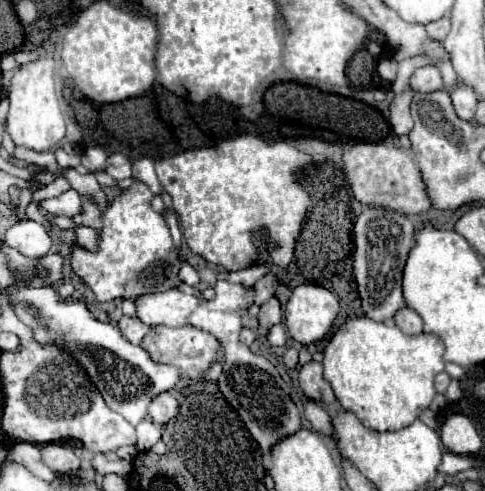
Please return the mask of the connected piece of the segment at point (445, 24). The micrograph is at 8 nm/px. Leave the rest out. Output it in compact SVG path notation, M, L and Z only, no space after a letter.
M444 16L442 20L430 22L430 24L426 26L426 30L428 30L428 34L430 34L434 40L444 40L444 38L448 36L448 32L450 32L450 18Z

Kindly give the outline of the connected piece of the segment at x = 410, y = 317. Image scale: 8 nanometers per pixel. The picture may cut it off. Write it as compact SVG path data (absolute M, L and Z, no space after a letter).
M402 308L402 310L396 312L394 320L396 320L396 326L398 326L404 334L408 334L408 336L418 336L418 334L422 334L422 318L420 318L414 310Z

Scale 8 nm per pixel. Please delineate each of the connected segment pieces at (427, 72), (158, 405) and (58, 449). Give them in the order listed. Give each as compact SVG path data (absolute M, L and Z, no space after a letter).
M432 64L416 68L414 74L412 74L412 78L410 78L410 86L412 86L416 92L434 92L434 90L444 88L444 86L442 86L440 70L438 70L436 66L432 66Z
M164 392L164 394L156 396L148 406L148 416L160 426L170 422L176 414L178 414L178 402L172 392Z
M46 444L40 448L40 454L42 454L42 462L54 472L66 474L66 472L74 472L80 468L80 458L70 446Z

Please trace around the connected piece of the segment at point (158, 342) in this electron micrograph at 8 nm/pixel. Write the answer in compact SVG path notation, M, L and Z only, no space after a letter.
M154 326L144 336L142 346L150 352L154 362L174 364L174 366L180 368L182 376L200 378L210 368L210 364L216 360L216 352L218 352L220 344L218 344L218 340L210 332L202 332L200 328L194 328L194 326L178 326L178 328Z

